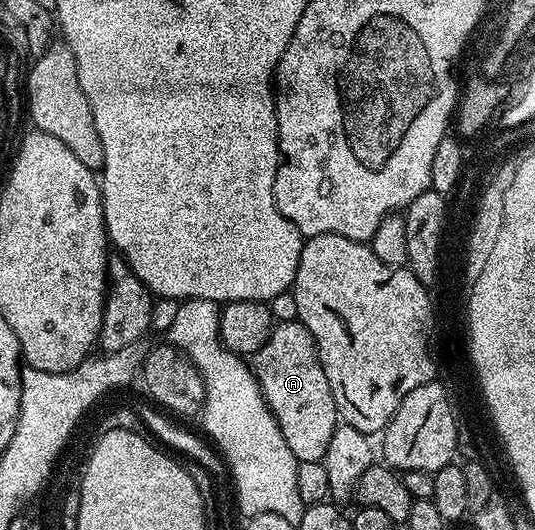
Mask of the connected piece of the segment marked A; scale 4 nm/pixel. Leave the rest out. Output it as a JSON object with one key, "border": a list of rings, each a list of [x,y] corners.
{"border":[[[298,321],[275,323],[269,341],[265,341],[263,348],[253,357],[253,370],[263,399],[281,429],[281,437],[285,437],[285,445],[293,449],[293,457],[300,463],[323,460],[329,449],[329,437],[333,437],[341,420],[339,410],[335,408],[333,393],[329,389],[329,381],[325,377],[325,369],[319,360],[319,350],[315,347],[307,326]]]}

